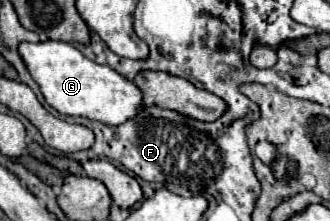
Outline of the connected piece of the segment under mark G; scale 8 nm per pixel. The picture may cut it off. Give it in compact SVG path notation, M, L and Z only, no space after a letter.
M51 39L23 43L19 45L19 53L27 63L31 77L41 87L45 101L63 115L81 115L105 125L121 125L143 111L143 93L135 83L113 71L109 65L99 65L87 59L71 43Z

